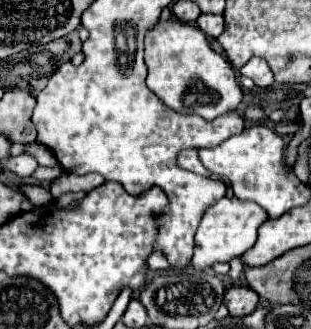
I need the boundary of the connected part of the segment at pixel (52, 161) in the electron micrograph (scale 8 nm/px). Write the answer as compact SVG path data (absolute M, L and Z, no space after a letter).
M30 143L30 145L26 145L24 153L26 153L26 155L32 155L32 157L38 161L38 165L42 165L42 167L56 167L56 165L58 165L58 161L56 161L56 157L52 155L52 151L46 149L44 145Z

